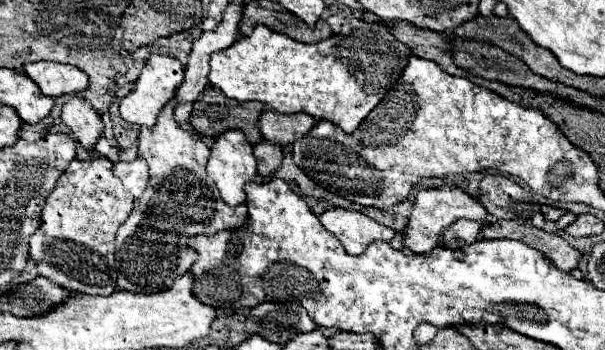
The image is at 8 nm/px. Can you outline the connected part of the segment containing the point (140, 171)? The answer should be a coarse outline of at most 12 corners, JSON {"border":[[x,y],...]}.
{"border":[[117,162],[115,176],[139,198],[147,186],[147,162]]}

